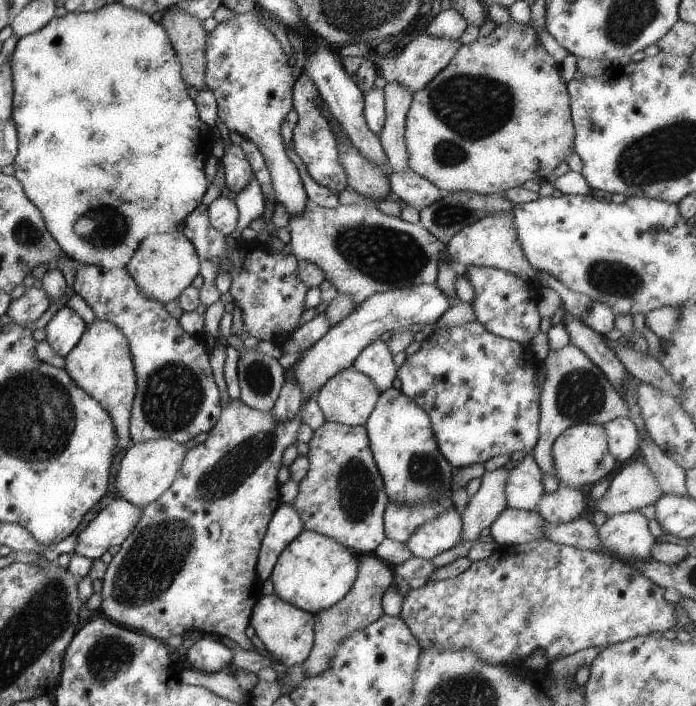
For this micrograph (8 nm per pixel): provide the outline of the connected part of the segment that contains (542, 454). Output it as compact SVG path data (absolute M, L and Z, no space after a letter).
M569 343L549 352L543 363L545 380L538 400L538 437L530 454L542 474L555 477L550 448L560 432L575 423L603 426L614 418L627 417L629 409L614 391L604 372L579 347Z

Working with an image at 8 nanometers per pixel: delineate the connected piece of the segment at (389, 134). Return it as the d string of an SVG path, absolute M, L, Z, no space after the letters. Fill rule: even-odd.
M395 83L384 85L385 122L378 134L380 145L387 157L390 172L408 168L404 141L406 112L412 101L412 94Z

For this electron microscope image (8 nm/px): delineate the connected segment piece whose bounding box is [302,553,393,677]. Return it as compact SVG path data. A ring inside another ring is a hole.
M365 553L356 556L358 560L357 576L348 588L347 594L335 601L331 606L319 609L314 616L312 647L307 658L302 662L305 677L312 677L323 672L329 664L336 646L354 630L367 626L367 623L373 622L379 615L383 614L380 605L381 595L385 592L387 586L393 582L393 570L387 566L375 554Z

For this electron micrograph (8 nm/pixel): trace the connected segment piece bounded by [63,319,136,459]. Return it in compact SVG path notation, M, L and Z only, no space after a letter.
M93 319L86 325L79 342L75 343L71 352L64 358L63 368L71 380L94 398L109 415L116 434L116 459L119 458L119 455L131 446L128 420L136 391L132 354L123 333L108 320Z

